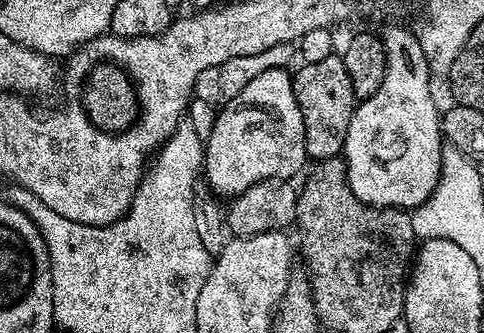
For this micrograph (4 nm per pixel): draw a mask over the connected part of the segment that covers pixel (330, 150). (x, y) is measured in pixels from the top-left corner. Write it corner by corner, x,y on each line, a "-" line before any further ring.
341,54
324,57
324,61
302,63
299,71
293,72
296,105
300,105
300,117
304,117
304,145
311,160
337,159
348,133
348,121
356,106
352,81
348,69
344,69

